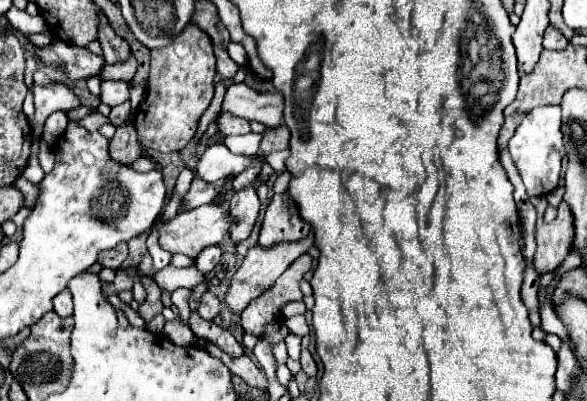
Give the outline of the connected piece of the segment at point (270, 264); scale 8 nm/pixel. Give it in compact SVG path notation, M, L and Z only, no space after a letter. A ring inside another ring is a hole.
M310 233L308 237L304 237L304 241L292 241L292 243L284 243L284 245L272 245L272 249L260 249L260 245L252 247L244 261L242 267L238 267L238 271L232 277L230 289L226 293L226 303L234 313L242 313L242 309L256 299L262 291L266 291L270 285L274 285L274 281L284 273L284 269L288 269L288 265L292 265L292 261L296 261L296 257L308 253L308 249L314 245L314 233Z

